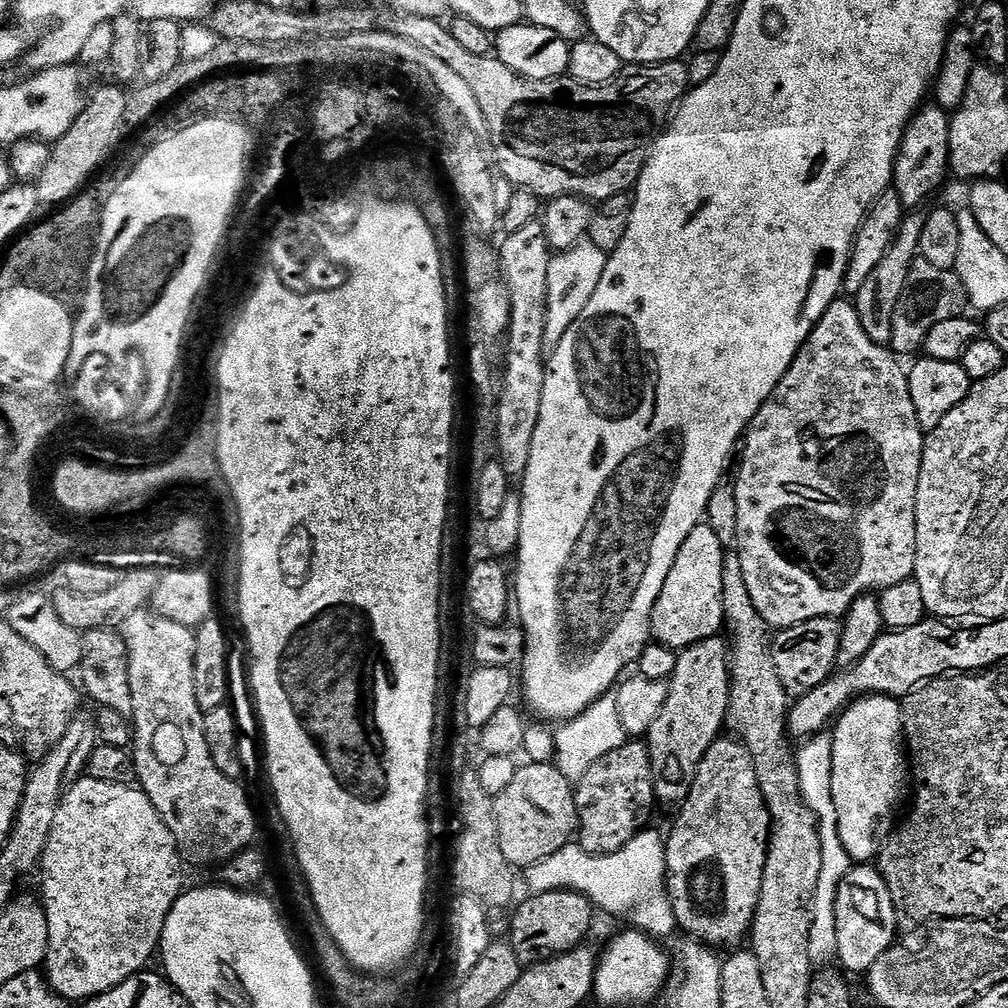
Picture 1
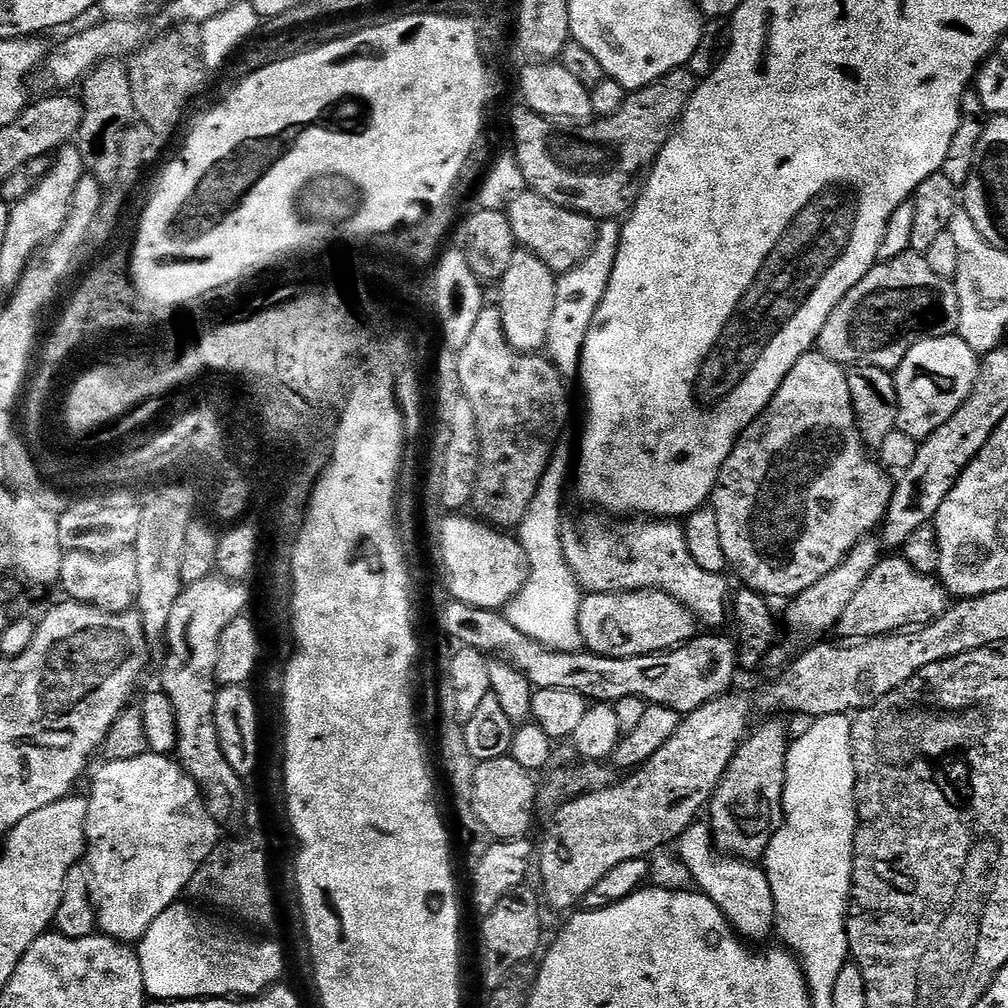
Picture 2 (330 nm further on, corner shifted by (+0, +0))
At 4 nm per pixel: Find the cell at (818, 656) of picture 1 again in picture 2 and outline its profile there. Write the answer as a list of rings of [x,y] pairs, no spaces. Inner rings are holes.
[[[903,555],[889,556],[892,556],[889,560],[888,557],[880,559],[866,582],[862,582],[862,590],[858,590],[850,606],[846,606],[846,614],[842,614],[838,625],[838,632],[844,635],[841,637],[891,636],[893,632],[902,632],[913,626],[933,624],[948,612],[950,593],[936,576],[927,576],[914,570],[914,566],[910,566]]]

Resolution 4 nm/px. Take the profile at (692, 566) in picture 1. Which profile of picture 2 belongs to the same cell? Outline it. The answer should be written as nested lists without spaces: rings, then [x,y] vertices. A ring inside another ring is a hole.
[[[590,592],[580,607],[584,648],[599,656],[634,658],[680,648],[698,635],[695,614],[665,592]]]

